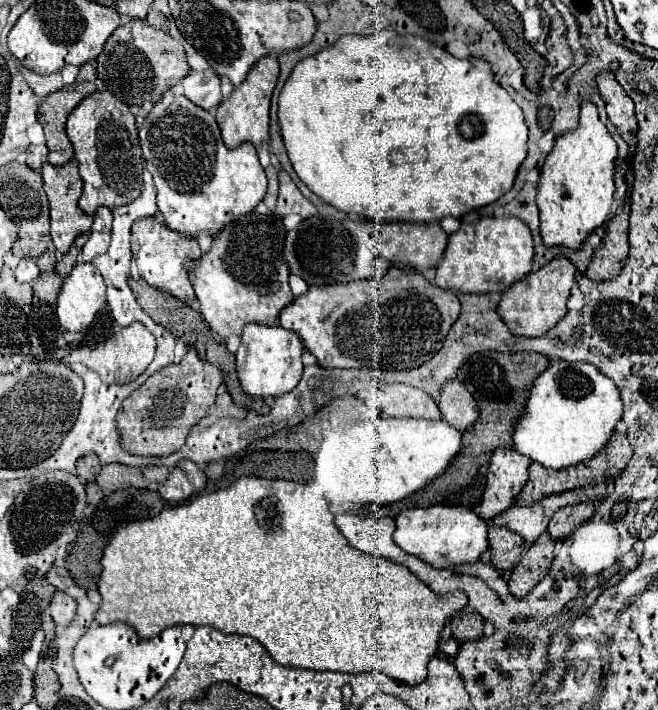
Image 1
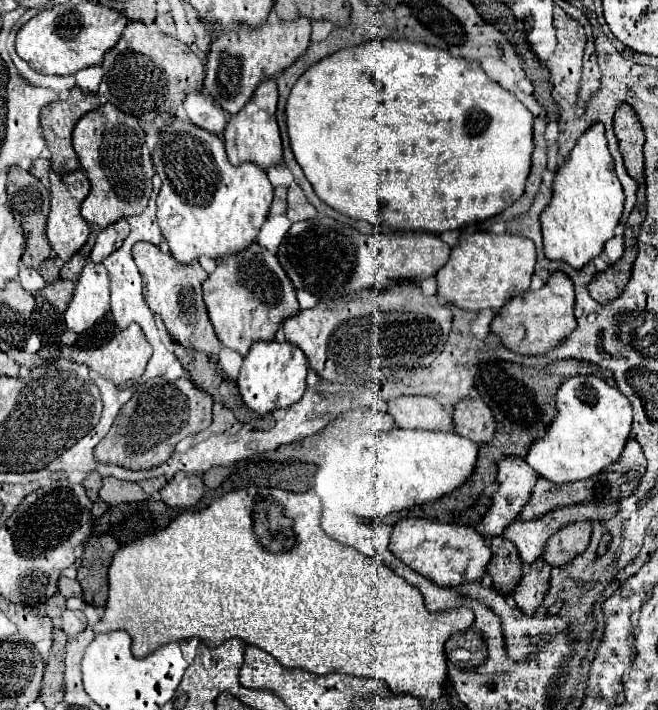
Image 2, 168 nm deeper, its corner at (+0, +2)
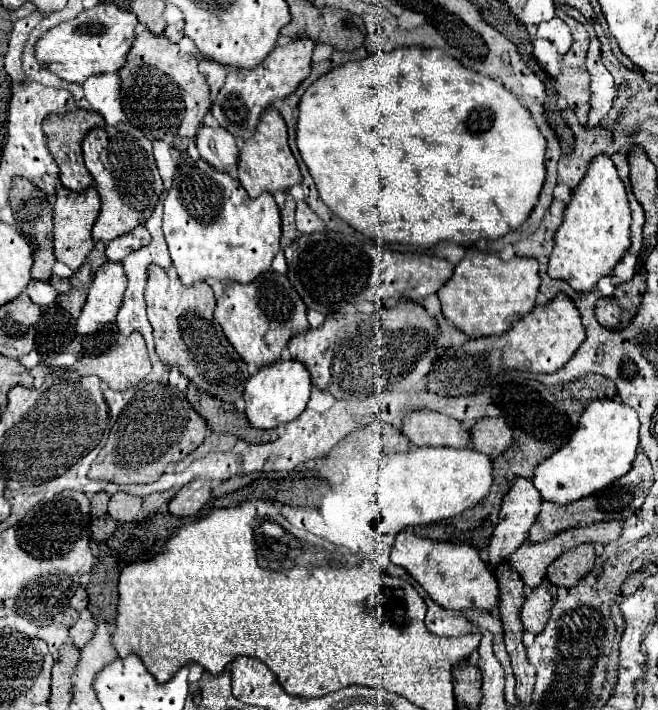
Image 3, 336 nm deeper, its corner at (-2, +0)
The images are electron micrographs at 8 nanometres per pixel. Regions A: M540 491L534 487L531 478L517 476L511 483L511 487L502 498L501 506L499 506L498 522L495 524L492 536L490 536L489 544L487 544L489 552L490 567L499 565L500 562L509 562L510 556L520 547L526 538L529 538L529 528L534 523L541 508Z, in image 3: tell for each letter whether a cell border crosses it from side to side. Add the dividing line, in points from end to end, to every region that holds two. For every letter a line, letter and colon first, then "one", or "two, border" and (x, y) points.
A: one

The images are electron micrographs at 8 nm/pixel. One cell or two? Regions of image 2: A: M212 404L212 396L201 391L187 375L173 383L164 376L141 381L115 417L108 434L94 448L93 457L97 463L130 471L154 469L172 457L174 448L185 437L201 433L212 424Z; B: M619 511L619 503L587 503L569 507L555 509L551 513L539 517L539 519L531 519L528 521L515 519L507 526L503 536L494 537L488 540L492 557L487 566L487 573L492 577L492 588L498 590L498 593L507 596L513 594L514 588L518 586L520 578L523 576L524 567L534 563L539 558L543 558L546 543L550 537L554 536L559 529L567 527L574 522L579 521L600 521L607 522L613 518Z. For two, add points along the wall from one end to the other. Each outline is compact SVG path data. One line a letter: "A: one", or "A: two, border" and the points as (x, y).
A: one
B: two, border (502, 536), (515, 547), (519, 560), (524, 566)

